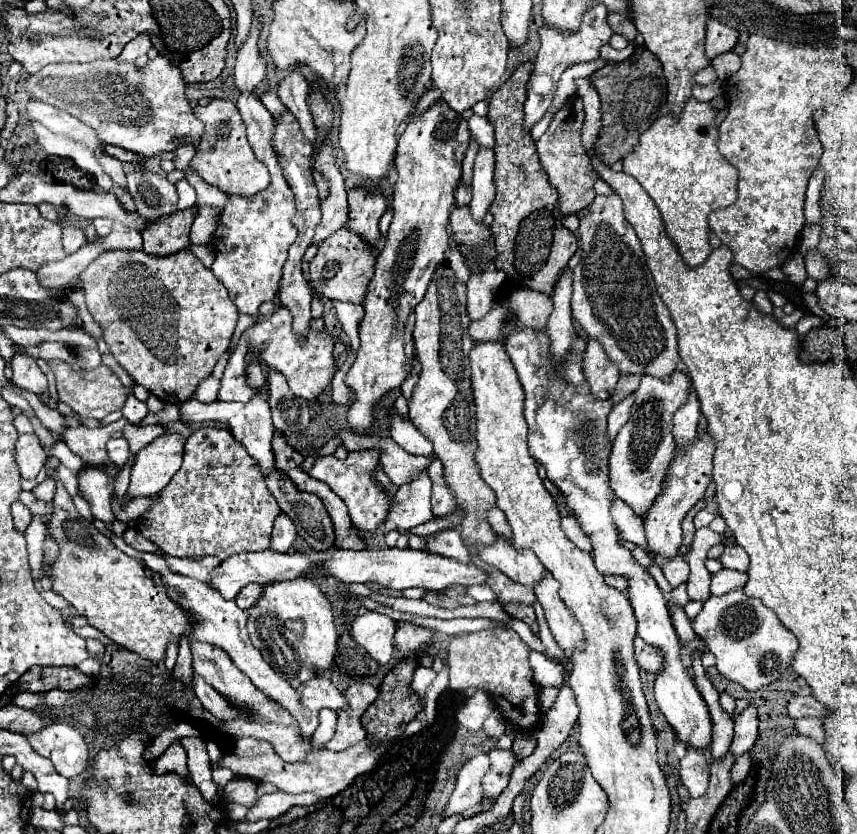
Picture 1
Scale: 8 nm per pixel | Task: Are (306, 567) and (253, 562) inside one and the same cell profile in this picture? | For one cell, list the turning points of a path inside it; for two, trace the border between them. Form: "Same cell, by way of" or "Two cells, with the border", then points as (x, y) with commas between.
Same cell, by way of (279, 562)

